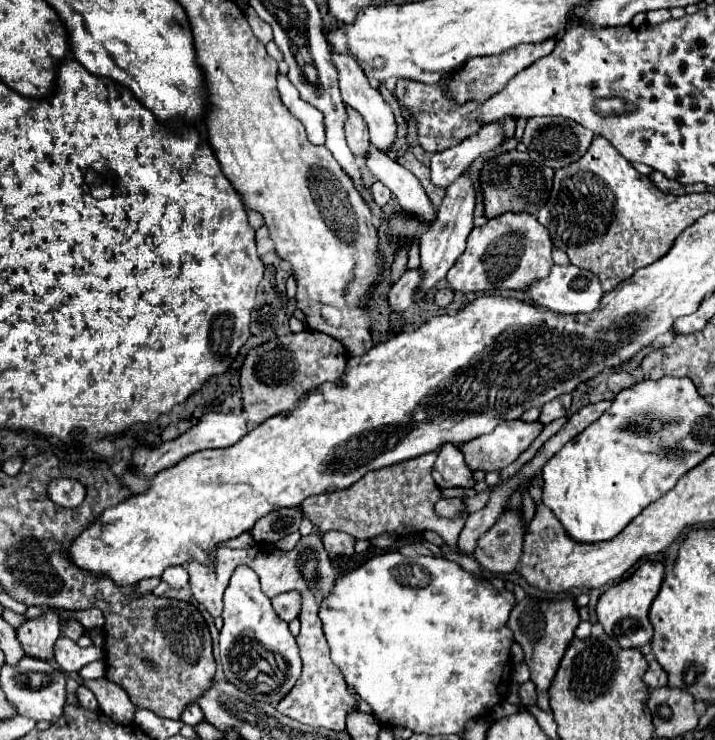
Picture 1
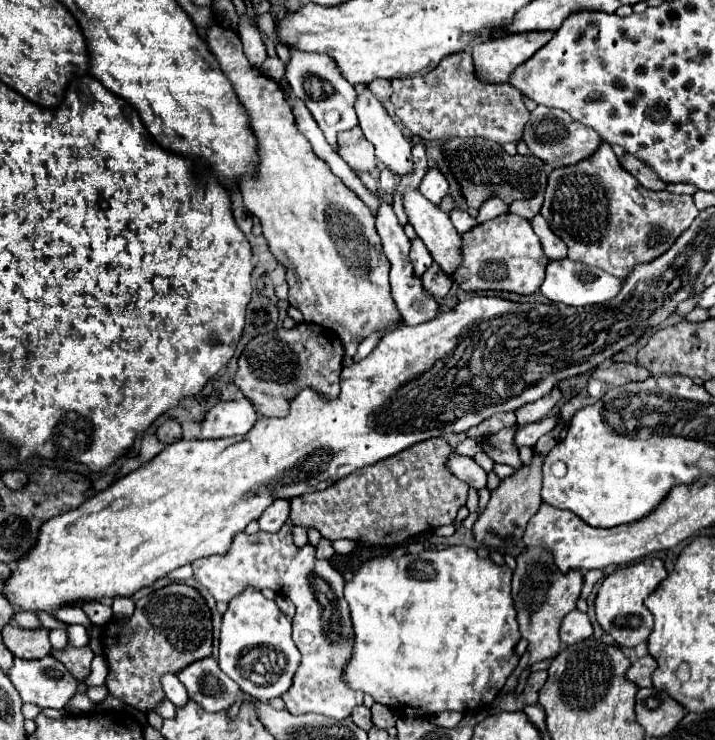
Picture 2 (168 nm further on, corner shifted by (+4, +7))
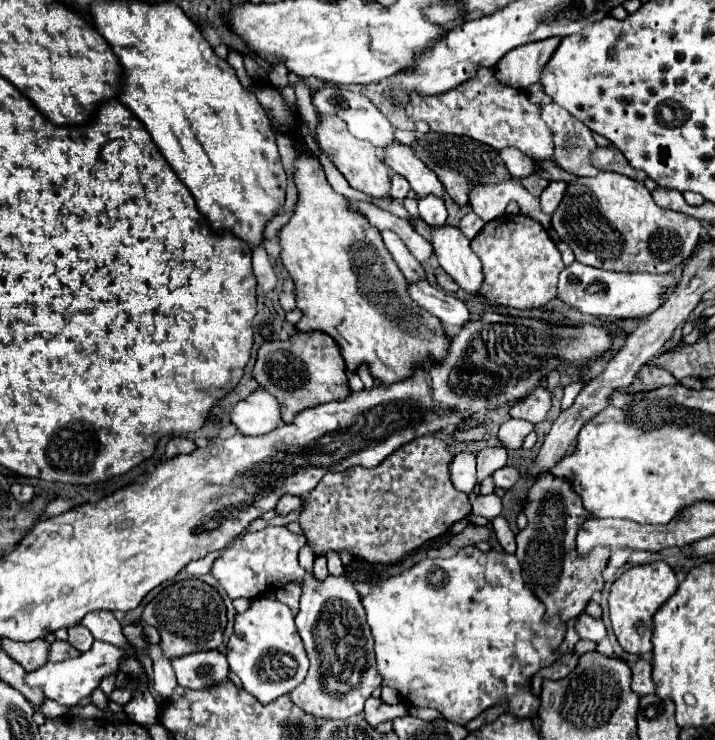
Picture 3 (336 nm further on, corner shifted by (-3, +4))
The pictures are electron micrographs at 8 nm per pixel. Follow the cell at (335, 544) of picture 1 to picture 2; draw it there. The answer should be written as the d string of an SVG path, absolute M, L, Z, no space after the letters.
M321 537L319 545L317 545L317 557L321 557L321 559L329 559L333 553L335 553L335 549L333 549L333 541L327 539L327 537Z

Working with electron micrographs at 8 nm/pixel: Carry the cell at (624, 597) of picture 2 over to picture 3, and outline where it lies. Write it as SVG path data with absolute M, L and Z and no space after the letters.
M652 562L652 564L644 564L644 566L634 566L634 568L626 570L612 584L612 590L608 596L610 620L612 620L612 628L618 638L618 644L626 652L638 654L638 656L652 652L652 642L650 642L652 630L654 630L652 616L676 592L676 588L678 588L676 574L666 562Z

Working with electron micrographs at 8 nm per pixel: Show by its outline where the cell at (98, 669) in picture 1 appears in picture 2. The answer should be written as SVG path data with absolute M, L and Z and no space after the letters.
M95 655L93 663L91 663L91 675L85 679L85 685L89 685L89 687L93 687L93 685L103 685L103 683L105 683L105 677L107 677L105 657Z

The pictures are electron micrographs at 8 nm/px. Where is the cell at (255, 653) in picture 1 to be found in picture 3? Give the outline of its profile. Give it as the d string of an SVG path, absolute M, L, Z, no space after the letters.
M256 598L244 614L236 616L234 632L228 640L228 664L242 680L242 688L268 704L282 694L290 694L308 672L308 658L298 636L292 610L272 598Z

